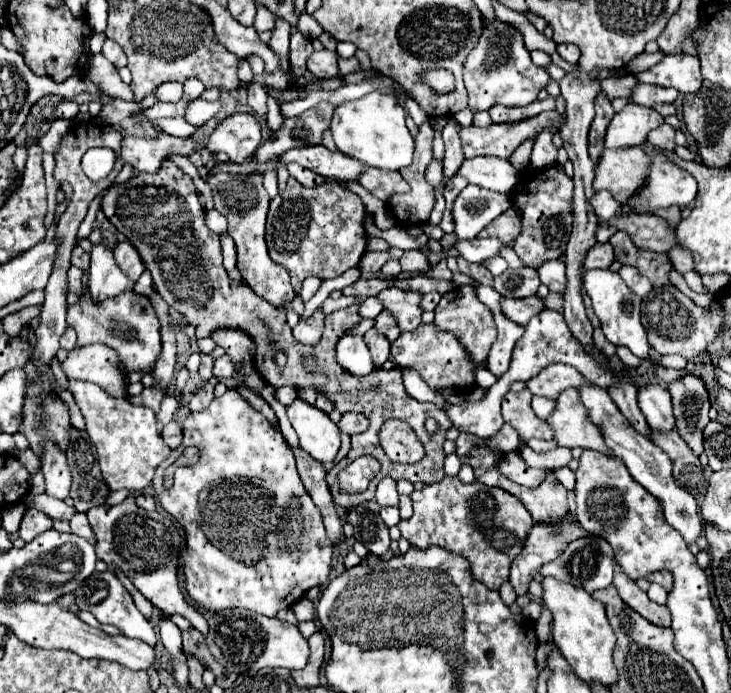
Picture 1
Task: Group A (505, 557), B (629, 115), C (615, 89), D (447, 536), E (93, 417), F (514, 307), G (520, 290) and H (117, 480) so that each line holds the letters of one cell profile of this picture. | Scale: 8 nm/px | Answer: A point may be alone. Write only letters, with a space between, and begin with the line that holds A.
A D
B
C
E H
F
G

